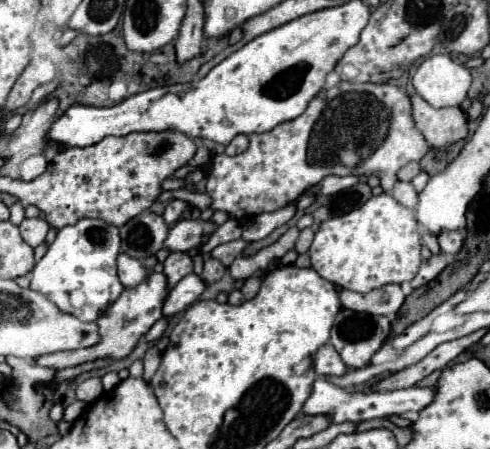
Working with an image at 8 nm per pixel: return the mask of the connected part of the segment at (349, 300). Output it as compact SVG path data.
M385 285L369 293L343 289L339 293L339 299L345 309L357 311L357 313L369 313L369 315L387 315L387 317L395 317L395 313L405 303L405 295L399 285Z

